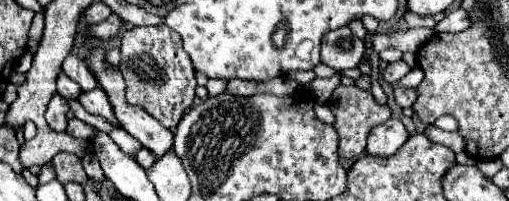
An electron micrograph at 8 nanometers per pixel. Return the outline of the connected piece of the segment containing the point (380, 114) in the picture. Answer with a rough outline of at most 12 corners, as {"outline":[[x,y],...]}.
{"outline":[[337,86],[327,102],[339,158],[363,154],[391,118],[371,90]]}

